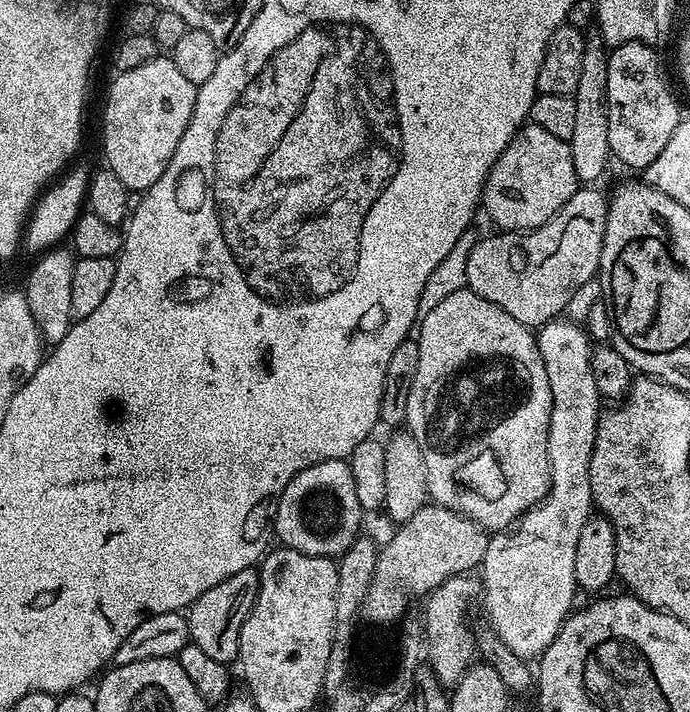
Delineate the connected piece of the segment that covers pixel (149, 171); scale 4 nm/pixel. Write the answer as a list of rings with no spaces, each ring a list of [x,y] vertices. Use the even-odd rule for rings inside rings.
[[[164,54],[142,66],[134,66],[134,70],[126,70],[124,80],[113,79],[109,84],[108,101],[104,104],[104,156],[108,159],[105,161],[129,193],[145,193],[162,178],[166,166],[170,166],[170,158],[174,158],[174,150],[178,150],[178,142],[182,142],[182,134],[186,134],[186,126],[194,114],[197,85],[182,75]]]

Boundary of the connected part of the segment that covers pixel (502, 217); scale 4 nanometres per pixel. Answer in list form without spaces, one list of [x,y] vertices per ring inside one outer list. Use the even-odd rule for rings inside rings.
[[[528,122],[508,143],[506,150],[502,150],[498,162],[494,162],[494,166],[484,183],[482,212],[483,215],[485,212],[497,224],[497,229],[506,232],[522,232],[540,228],[554,214],[558,214],[558,210],[562,210],[562,206],[566,206],[568,199],[576,193],[577,187],[578,179],[568,141],[554,138],[554,134],[542,130],[542,126]]]

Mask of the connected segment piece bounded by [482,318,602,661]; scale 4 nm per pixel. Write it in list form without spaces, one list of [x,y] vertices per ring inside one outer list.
[[[557,318],[545,324],[536,336],[536,349],[546,366],[546,378],[550,378],[552,395],[548,427],[550,486],[547,494],[529,512],[525,512],[511,530],[501,530],[489,539],[482,565],[482,600],[484,596],[484,608],[488,611],[487,623],[513,654],[527,661],[540,657],[548,649],[550,642],[554,642],[558,630],[573,611],[572,599],[578,595],[574,578],[574,550],[578,550],[582,526],[586,526],[588,517],[594,512],[590,490],[590,458],[602,411],[602,397],[594,382],[592,369],[594,344],[581,325],[579,328],[564,319]]]

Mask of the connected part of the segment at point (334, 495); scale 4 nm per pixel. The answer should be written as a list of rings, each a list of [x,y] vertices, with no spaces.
[[[327,460],[318,462],[302,470],[290,483],[280,491],[274,504],[274,536],[285,548],[293,548],[302,554],[315,556],[339,556],[349,548],[361,535],[360,516],[362,509],[358,506],[358,493],[354,491],[354,474],[350,474],[347,460]]]

